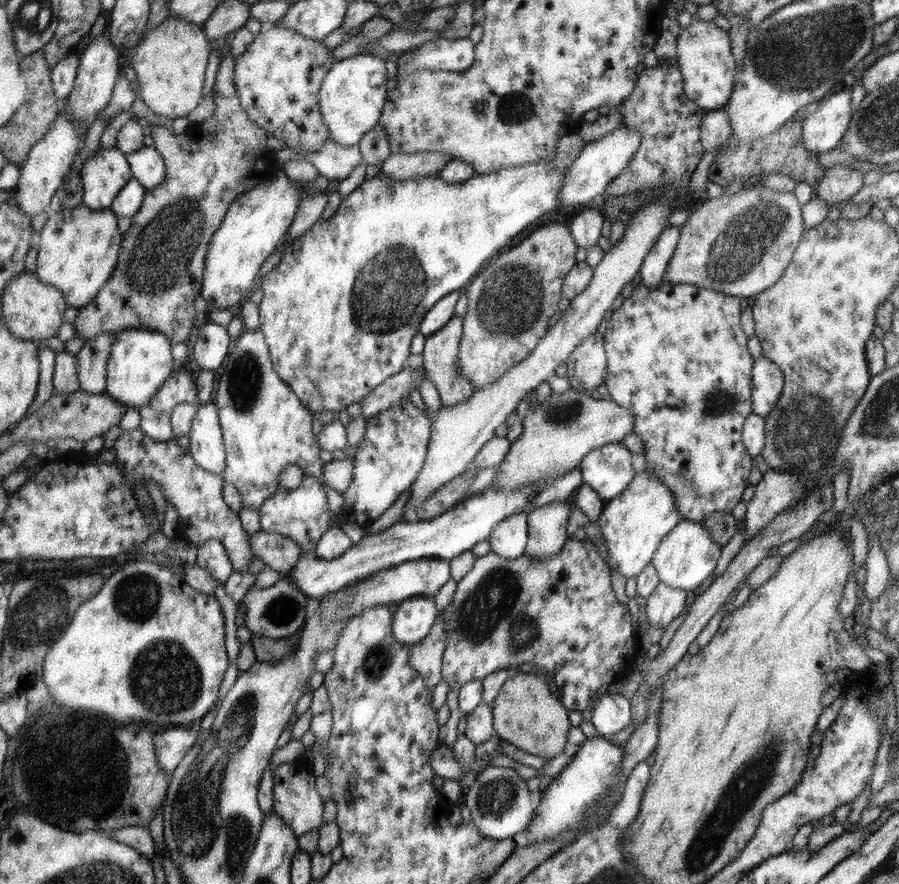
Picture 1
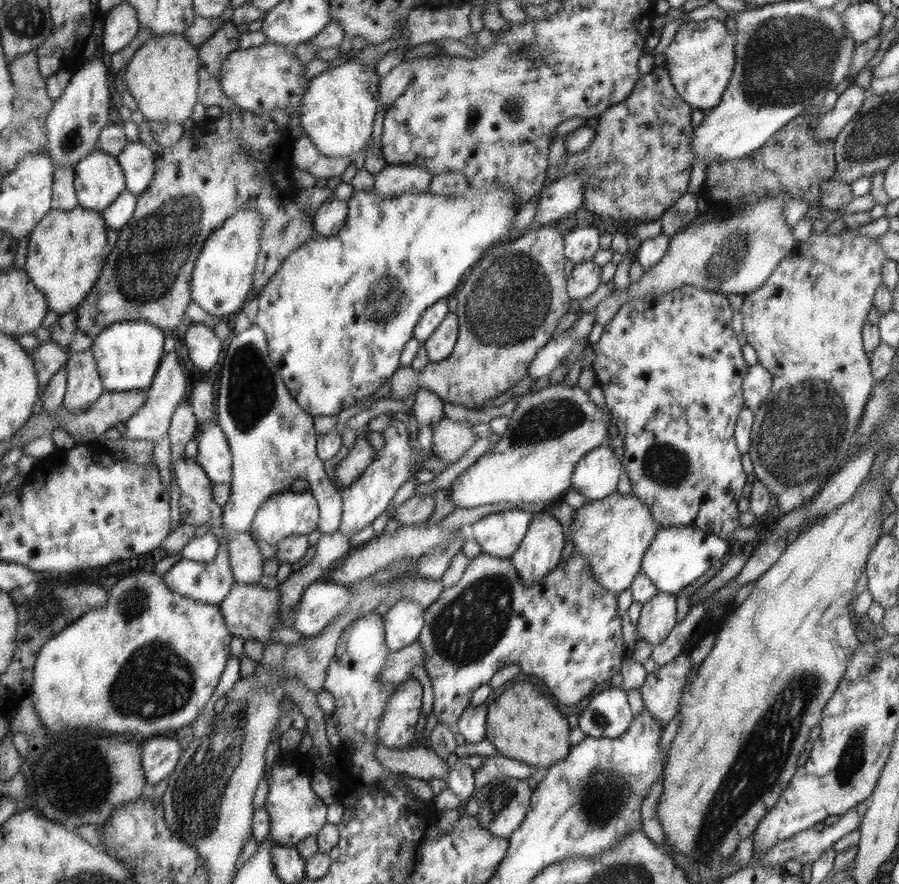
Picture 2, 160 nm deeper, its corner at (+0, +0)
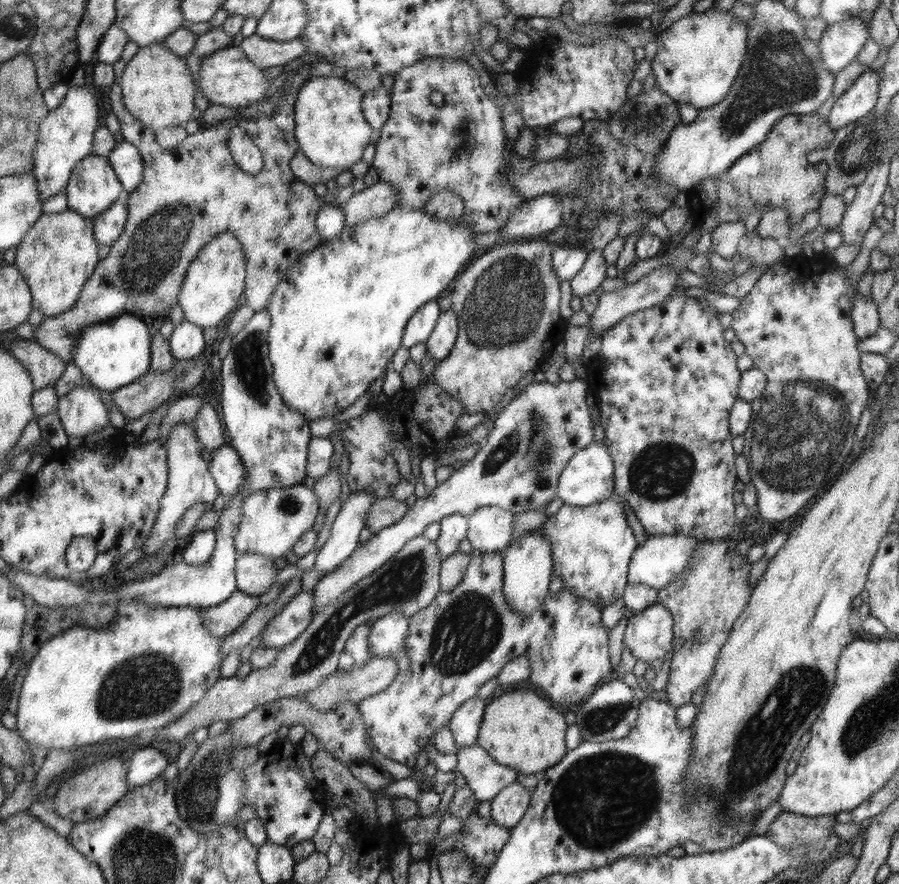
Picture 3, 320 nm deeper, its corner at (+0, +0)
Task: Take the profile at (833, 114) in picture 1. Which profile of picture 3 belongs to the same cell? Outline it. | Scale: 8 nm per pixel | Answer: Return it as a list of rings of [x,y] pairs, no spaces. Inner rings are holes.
[[[868,68],[846,93],[836,99],[827,117],[828,124],[835,131],[848,126],[851,122],[858,122],[873,112],[880,87],[878,72],[879,70]]]

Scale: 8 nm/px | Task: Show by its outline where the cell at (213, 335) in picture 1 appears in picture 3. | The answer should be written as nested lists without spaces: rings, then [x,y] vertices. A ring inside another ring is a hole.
[[[186,320],[175,325],[169,336],[170,350],[175,360],[185,361],[207,352],[210,345],[202,331],[202,328]]]

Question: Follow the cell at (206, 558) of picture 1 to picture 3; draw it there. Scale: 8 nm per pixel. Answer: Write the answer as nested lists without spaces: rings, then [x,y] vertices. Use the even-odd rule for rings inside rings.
[[[215,529],[195,532],[182,544],[179,544],[179,559],[191,566],[204,565],[212,557],[217,536]]]

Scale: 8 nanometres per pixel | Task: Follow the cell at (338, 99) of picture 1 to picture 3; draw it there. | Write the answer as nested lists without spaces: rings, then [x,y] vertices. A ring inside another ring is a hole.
[[[323,76],[312,77],[300,91],[294,95],[295,139],[299,144],[299,150],[314,165],[322,168],[335,168],[336,170],[350,170],[352,164],[356,164],[362,158],[364,148],[371,144],[370,136],[373,136],[373,128],[364,115],[362,109],[363,92],[357,87],[346,84],[342,78]]]

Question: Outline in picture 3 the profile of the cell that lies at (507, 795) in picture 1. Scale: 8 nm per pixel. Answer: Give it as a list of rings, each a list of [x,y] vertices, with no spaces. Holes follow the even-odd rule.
[[[512,783],[503,788],[491,801],[491,819],[500,826],[516,826],[529,807],[532,791]]]

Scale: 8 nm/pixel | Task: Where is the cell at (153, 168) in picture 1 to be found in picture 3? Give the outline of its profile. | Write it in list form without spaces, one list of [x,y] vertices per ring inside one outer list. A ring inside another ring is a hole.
[[[125,140],[116,143],[107,159],[115,169],[123,188],[131,193],[142,182],[144,168],[142,157],[136,146]]]

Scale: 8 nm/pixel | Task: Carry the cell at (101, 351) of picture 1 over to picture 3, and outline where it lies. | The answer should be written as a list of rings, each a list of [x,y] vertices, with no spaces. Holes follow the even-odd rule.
[[[84,377],[83,385],[59,398],[57,411],[69,438],[88,438],[111,424],[109,410],[99,391]]]

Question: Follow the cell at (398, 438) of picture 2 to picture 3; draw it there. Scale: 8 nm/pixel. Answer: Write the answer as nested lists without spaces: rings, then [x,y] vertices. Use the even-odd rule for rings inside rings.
[[[372,491],[352,493],[332,524],[330,536],[316,556],[316,570],[321,574],[339,569],[356,551],[358,536],[366,528],[370,508],[378,497]]]

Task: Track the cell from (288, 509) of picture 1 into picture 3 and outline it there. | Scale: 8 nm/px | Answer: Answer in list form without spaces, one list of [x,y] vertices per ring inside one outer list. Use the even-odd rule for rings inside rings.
[[[306,485],[268,488],[244,498],[243,516],[235,536],[238,555],[262,554],[270,560],[285,557],[300,538],[312,530],[318,516],[318,497]]]

